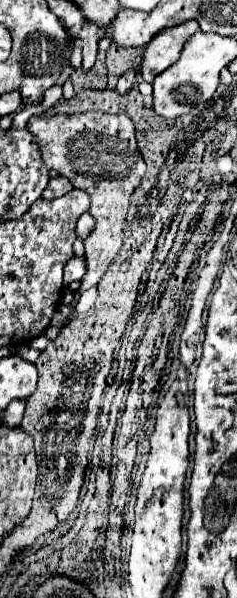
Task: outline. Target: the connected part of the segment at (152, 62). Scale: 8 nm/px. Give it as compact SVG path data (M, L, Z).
M189 21L185 25L179 25L177 29L167 29L165 33L159 33L159 37L153 37L153 41L145 47L143 63L141 63L141 77L145 83L153 83L153 79L171 67L181 51L183 45L191 35L199 31L199 25L195 21Z

